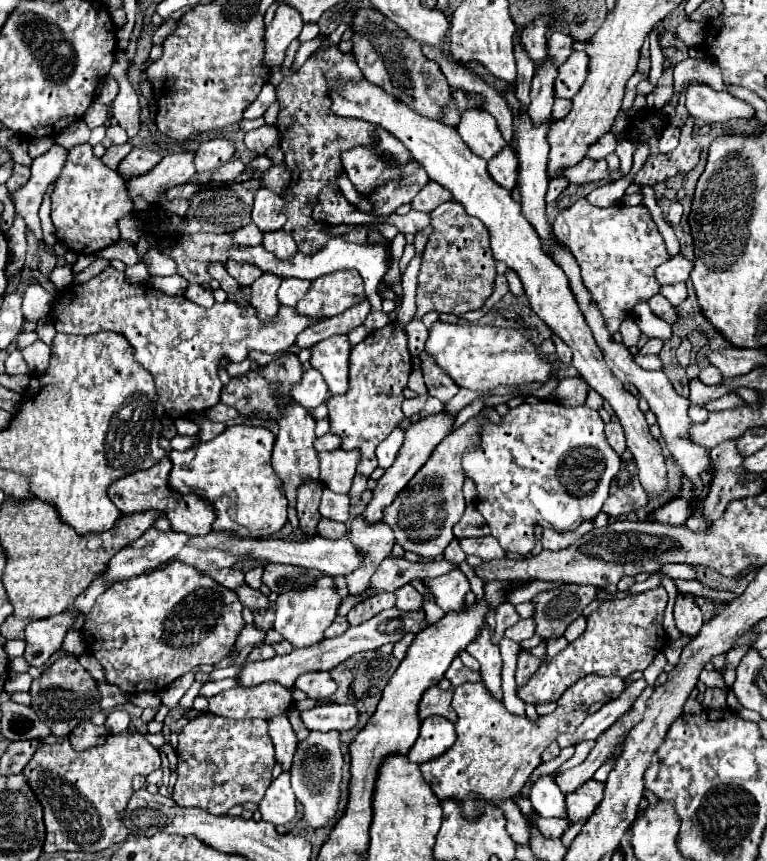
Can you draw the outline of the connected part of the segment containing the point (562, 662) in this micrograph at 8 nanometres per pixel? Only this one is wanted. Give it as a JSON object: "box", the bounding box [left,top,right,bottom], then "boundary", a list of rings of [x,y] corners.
{"box":[516,586,668,704],"boundary":[[[656,586],[648,592],[626,596],[622,600],[602,602],[596,612],[588,616],[586,632],[570,642],[560,654],[554,658],[546,658],[542,666],[530,676],[530,680],[516,688],[516,694],[526,704],[544,704],[556,702],[558,696],[566,692],[574,682],[588,674],[598,676],[620,676],[626,678],[636,670],[646,670],[654,656],[662,652],[668,642],[668,636],[662,628],[664,608],[668,604],[668,594],[662,586]]]}

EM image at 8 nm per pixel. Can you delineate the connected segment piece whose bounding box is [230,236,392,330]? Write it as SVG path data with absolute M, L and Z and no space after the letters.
M330 238L326 242L326 246L322 246L322 250L314 252L314 254L294 254L294 258L290 258L290 262L282 262L280 258L276 258L272 252L266 252L262 246L254 246L254 248L248 248L248 246L238 246L238 248L232 248L230 250L230 258L236 260L236 262L254 262L258 268L262 268L264 272L270 272L282 280L286 278L302 278L302 280L314 280L318 276L324 276L324 274L330 274L330 272L336 272L338 268L354 268L360 272L360 276L364 278L364 290L366 290L366 296L370 298L372 302L372 312L368 314L364 326L368 330L374 330L376 326L374 324L388 324L392 322L388 318L388 314L384 314L380 310L380 304L382 304L382 298L378 294L378 284L384 280L386 272L388 272L388 256L386 256L386 244L380 244L380 242L364 242L364 244L358 244L358 242L346 242L344 238Z

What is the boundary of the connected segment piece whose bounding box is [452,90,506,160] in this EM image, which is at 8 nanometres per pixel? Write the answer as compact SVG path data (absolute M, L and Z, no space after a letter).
M454 90L452 96L462 110L458 134L468 144L468 148L484 160L490 160L494 154L498 154L498 150L504 150L506 140L502 138L496 120L486 110L466 110L468 96L464 90Z

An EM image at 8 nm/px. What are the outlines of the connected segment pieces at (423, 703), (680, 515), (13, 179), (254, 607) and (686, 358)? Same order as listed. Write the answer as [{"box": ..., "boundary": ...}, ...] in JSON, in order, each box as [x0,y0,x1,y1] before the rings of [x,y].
[{"box":[420,686,456,722],"boundary":[[[430,686],[430,688],[424,692],[422,700],[420,700],[420,718],[424,720],[426,716],[438,714],[438,716],[444,716],[444,718],[448,718],[450,722],[454,722],[454,720],[456,720],[456,712],[454,712],[452,706],[450,706],[452,696],[454,696],[452,690],[442,690],[442,688],[438,688],[438,686]]]},{"box":[650,478,690,526],"boundary":[[[682,478],[680,492],[670,502],[666,502],[664,506],[650,512],[650,520],[670,524],[670,526],[684,524],[686,516],[690,516],[690,506],[686,506],[686,498],[690,498],[690,482],[686,482],[686,478]]]},{"box":[6,164,30,192],"boundary":[[[14,164],[14,172],[12,172],[12,176],[8,178],[8,182],[6,182],[8,192],[18,190],[18,186],[26,184],[28,178],[30,178],[30,168],[26,168],[26,166],[22,166],[22,164]]]},{"box":[234,584,268,612],"boundary":[[[242,584],[242,586],[238,586],[238,590],[234,590],[234,592],[238,594],[240,602],[242,602],[244,606],[248,606],[252,612],[260,612],[260,610],[266,610],[266,608],[268,608],[268,598],[266,598],[260,590],[254,590],[254,588]]]},{"box":[675,339,692,368],"boundary":[[[684,339],[676,350],[675,356],[682,364],[682,368],[688,368],[688,364],[690,364],[690,350],[692,350],[692,344],[688,339]]]}]

